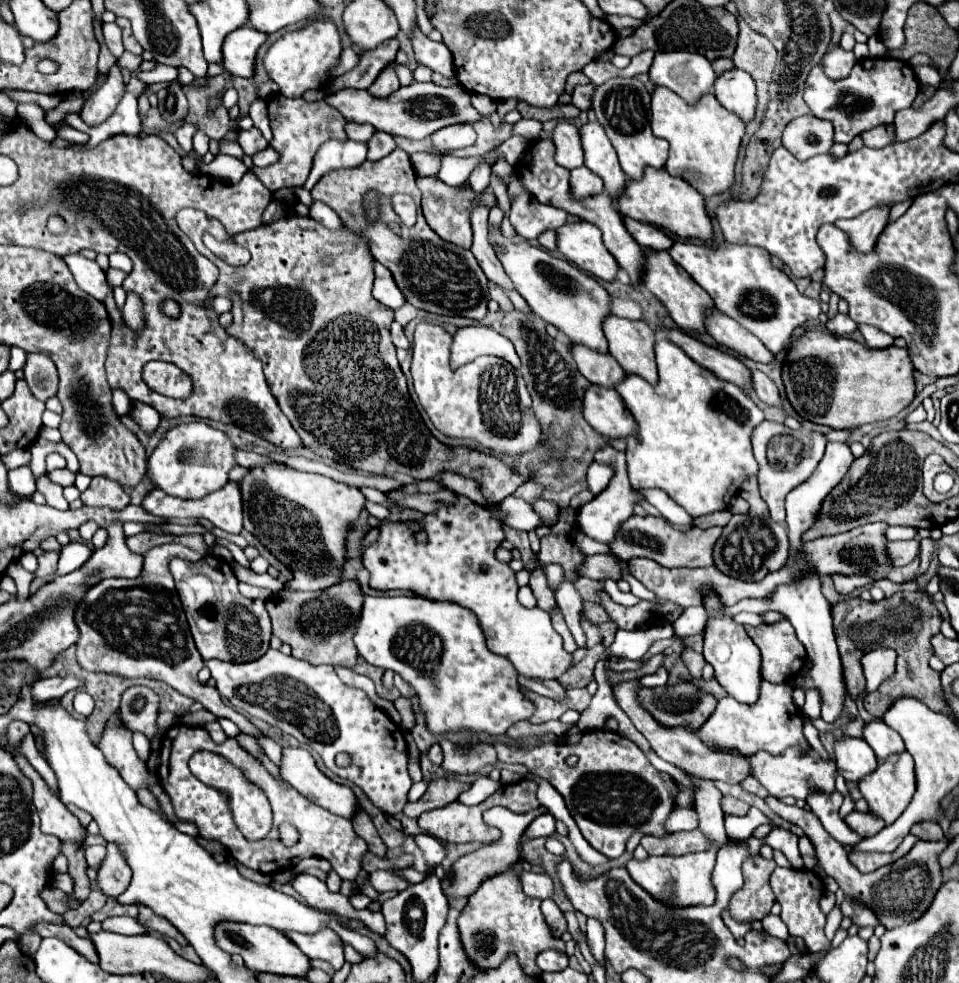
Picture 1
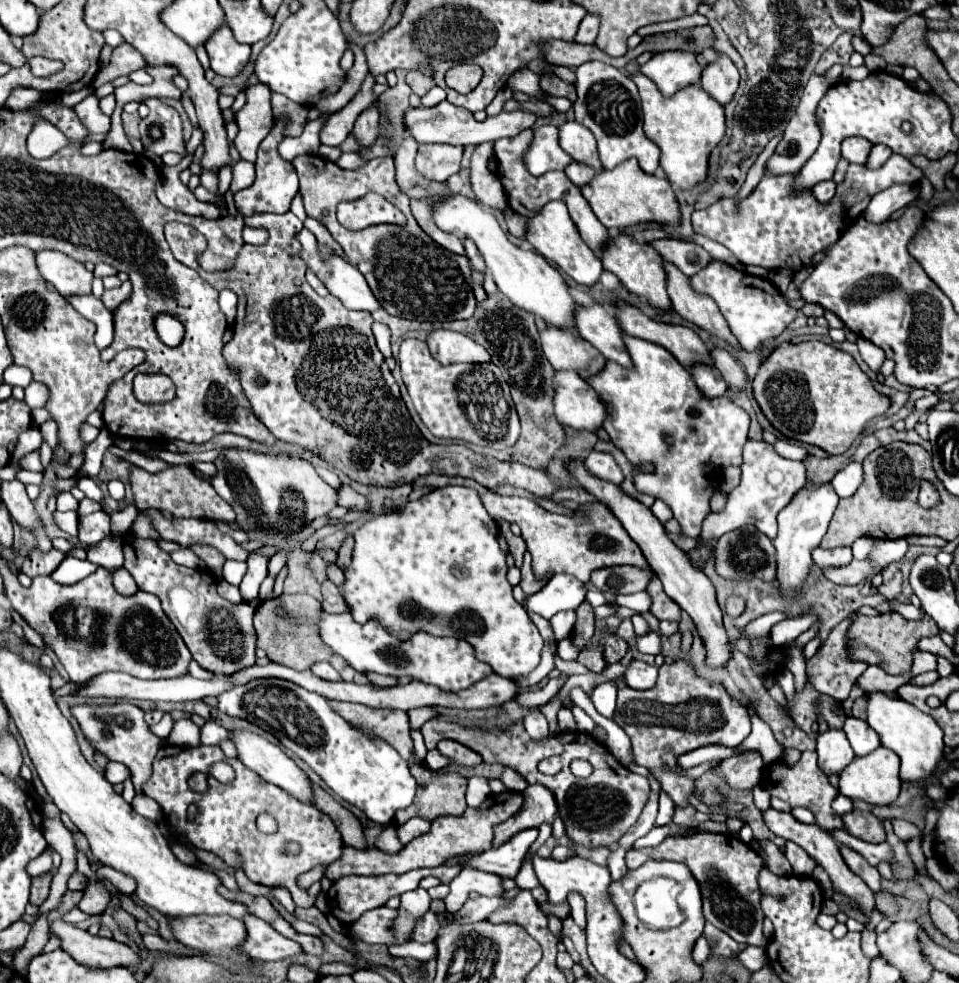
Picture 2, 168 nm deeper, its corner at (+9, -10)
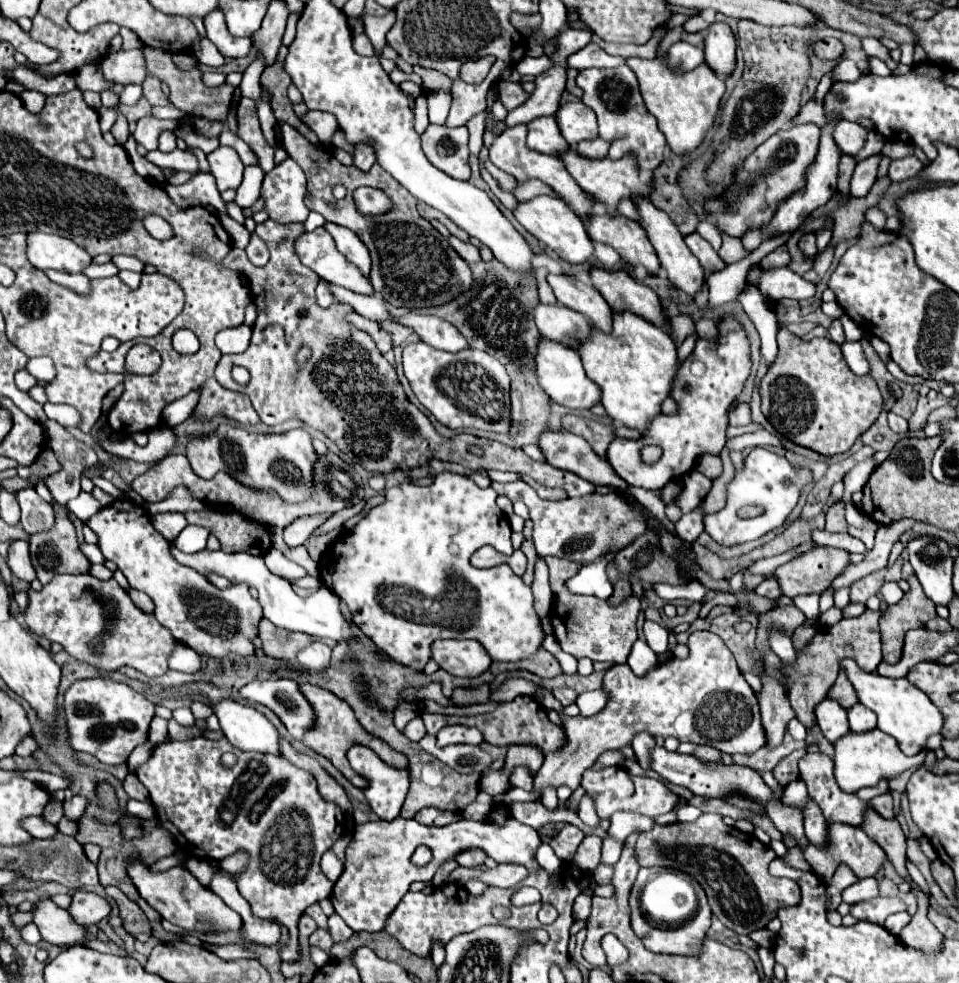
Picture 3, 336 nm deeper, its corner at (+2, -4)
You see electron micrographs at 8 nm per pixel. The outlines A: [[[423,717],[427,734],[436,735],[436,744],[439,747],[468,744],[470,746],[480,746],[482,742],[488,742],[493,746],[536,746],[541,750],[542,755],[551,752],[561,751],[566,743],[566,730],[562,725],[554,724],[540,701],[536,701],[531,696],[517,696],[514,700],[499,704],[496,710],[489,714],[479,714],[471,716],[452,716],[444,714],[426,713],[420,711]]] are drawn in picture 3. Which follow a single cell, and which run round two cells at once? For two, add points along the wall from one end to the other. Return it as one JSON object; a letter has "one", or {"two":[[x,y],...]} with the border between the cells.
{"A":{"two":[[435,734],[445,725],[461,724],[474,727],[484,739]]}}

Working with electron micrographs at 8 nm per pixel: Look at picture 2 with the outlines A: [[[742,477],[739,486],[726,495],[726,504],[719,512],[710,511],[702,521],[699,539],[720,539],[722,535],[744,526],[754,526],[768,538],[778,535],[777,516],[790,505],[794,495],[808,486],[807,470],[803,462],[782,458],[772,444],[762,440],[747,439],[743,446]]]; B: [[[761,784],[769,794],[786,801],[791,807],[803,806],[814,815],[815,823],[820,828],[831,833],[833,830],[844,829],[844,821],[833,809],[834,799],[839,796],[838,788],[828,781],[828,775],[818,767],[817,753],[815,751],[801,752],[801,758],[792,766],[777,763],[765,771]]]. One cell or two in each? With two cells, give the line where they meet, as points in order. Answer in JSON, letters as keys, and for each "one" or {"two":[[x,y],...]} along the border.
{"A":"one","B":"one"}

